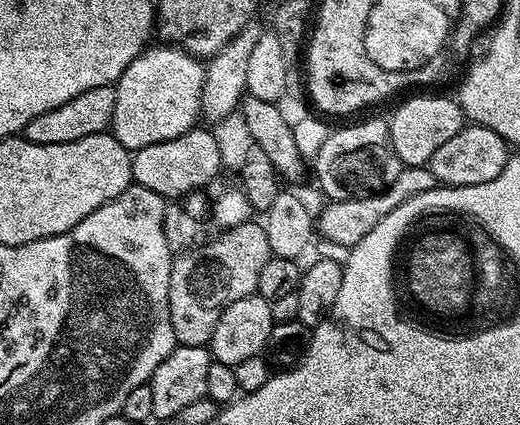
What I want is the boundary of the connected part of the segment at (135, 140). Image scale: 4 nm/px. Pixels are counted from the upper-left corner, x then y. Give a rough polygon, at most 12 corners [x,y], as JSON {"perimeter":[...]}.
{"perimeter":[[145,47],[114,85],[110,132],[131,153],[202,116],[205,65]]}

